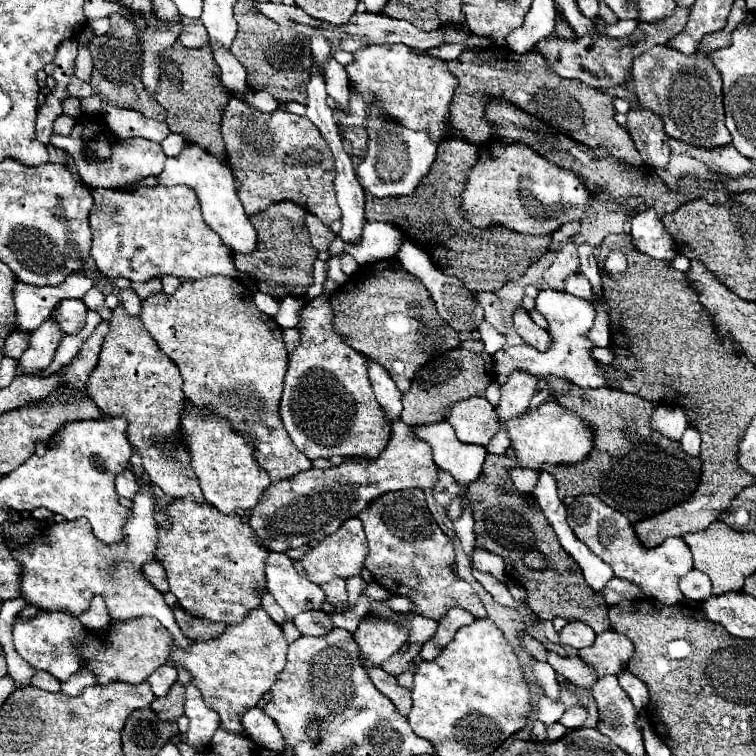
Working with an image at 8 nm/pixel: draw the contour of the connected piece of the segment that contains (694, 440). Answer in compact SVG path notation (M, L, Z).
M694 427L686 429L686 433L684 433L684 437L682 437L680 443L682 443L682 447L686 449L686 453L698 455L698 443L700 443L700 433L698 433L698 429L694 429Z

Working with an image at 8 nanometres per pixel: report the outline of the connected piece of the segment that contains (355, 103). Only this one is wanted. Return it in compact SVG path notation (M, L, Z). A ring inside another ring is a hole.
M368 45L354 53L354 61L350 65L346 65L346 69L334 57L328 57L324 63L320 63L320 73L326 81L326 91L336 101L336 105L340 105L340 107L348 105L348 109L334 107L334 119L340 127L342 137L350 143L348 153L352 157L362 157L368 149L366 127L368 127L368 107L372 105L372 101L380 101L382 113L392 117L392 121L396 121L396 123L400 121L402 127L414 129L414 131L426 131L434 143L440 143L440 141L446 141L448 137L452 137L450 125L448 125L448 117L450 117L448 107L452 101L454 89L458 85L458 79L448 71L446 61L442 61L440 57L434 57L430 53L416 53L406 45ZM348 79L350 79L350 87L354 89L354 95L350 95L350 91L348 91Z

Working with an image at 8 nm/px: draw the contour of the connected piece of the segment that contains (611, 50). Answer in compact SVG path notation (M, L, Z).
M676 7L672 17L658 21L656 25L640 23L636 31L624 39L608 39L600 34L578 37L576 41L544 39L544 41L536 43L536 51L542 53L542 57L550 61L552 69L556 69L556 73L560 77L578 79L578 81L582 81L590 87L596 87L596 89L608 89L608 87L616 87L616 85L624 83L624 77L632 67L632 57L638 57L640 53L648 51L650 47L664 45L672 37L680 35L688 23L688 15L690 15L690 7Z

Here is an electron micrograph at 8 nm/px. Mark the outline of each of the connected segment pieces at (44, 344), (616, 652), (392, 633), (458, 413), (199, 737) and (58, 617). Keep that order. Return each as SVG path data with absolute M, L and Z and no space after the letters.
M52 317L48 321L44 321L44 325L40 325L40 329L32 331L30 347L20 357L22 373L38 375L40 371L44 371L52 363L54 351L56 351L58 343L62 341L62 337L64 337L64 331L60 329L60 325L56 325L56 321L52 321Z
M604 631L596 635L596 641L590 647L578 651L578 655L596 669L598 677L616 675L622 669L626 669L632 653L634 653L632 641L616 631Z
M366 615L352 633L360 649L360 659L370 667L380 667L390 655L400 651L402 645L408 643L408 635L408 623L398 623L378 615Z
M468 397L458 401L450 411L448 423L454 427L456 437L462 443L474 443L484 447L500 431L500 423L496 421L496 409L488 403L486 397Z
M194 685L186 687L184 707L186 707L184 715L190 719L186 743L196 747L198 751L204 751L210 745L214 731L218 729L218 713L204 703L202 693Z
M38 611L28 621L16 617L16 621L14 621L14 647L20 653L20 657L26 663L30 663L34 669L48 671L58 681L66 681L70 675L74 675L80 669L80 661L76 657L76 643L80 639L84 641L84 633L86 633L84 625L68 613Z

